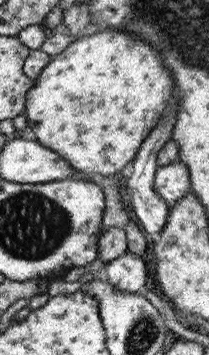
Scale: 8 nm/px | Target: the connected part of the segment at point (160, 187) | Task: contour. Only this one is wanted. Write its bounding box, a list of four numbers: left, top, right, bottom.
[155,160,190,205]

